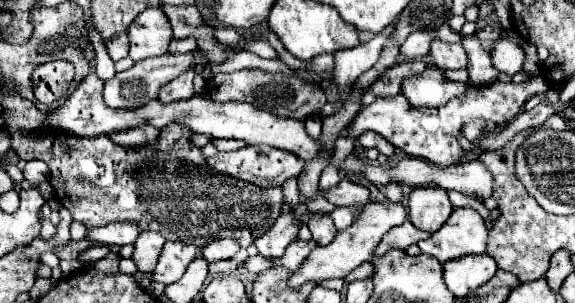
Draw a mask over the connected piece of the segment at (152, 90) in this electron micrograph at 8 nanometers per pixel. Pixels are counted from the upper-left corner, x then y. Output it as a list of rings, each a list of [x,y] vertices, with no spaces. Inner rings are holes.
[[[194,51],[178,53],[178,55],[164,53],[164,55],[154,57],[154,59],[144,59],[144,61],[136,63],[132,69],[116,73],[112,79],[106,81],[106,85],[104,85],[104,101],[112,109],[138,109],[138,107],[144,107],[148,101],[158,97],[160,87],[174,81],[180,73],[184,73],[188,69],[196,69]]]

